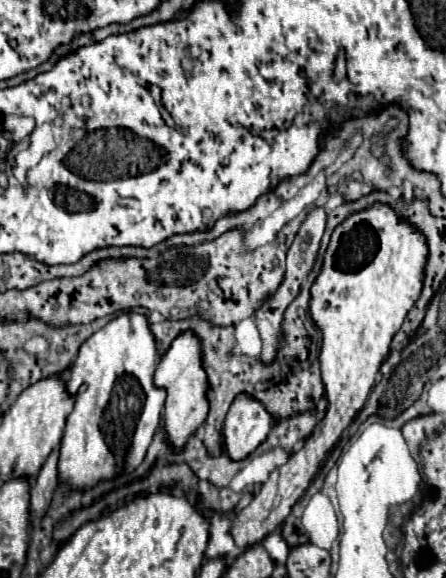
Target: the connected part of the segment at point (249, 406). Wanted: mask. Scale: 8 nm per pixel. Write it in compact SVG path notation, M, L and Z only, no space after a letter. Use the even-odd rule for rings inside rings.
M239 395L223 425L223 445L233 461L247 459L265 439L273 427L271 415L265 407L249 395Z

